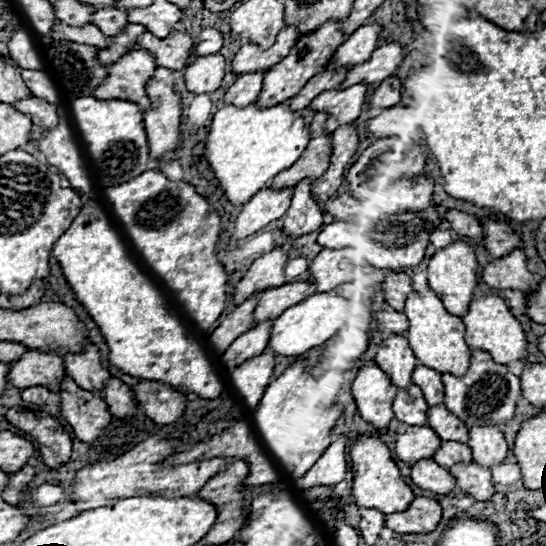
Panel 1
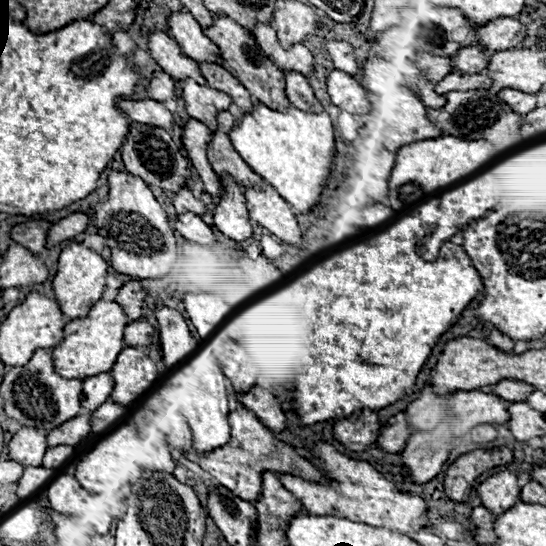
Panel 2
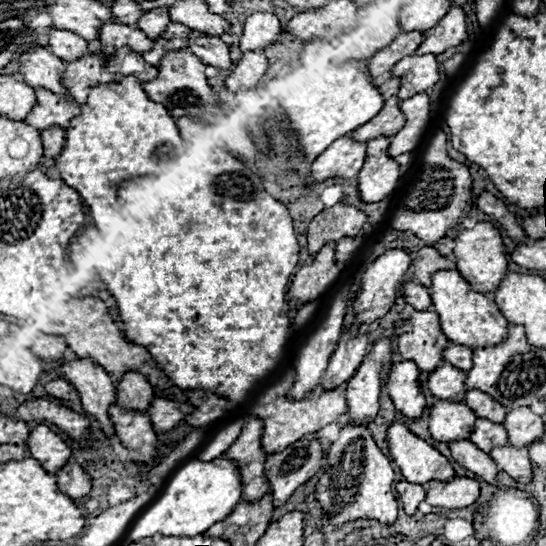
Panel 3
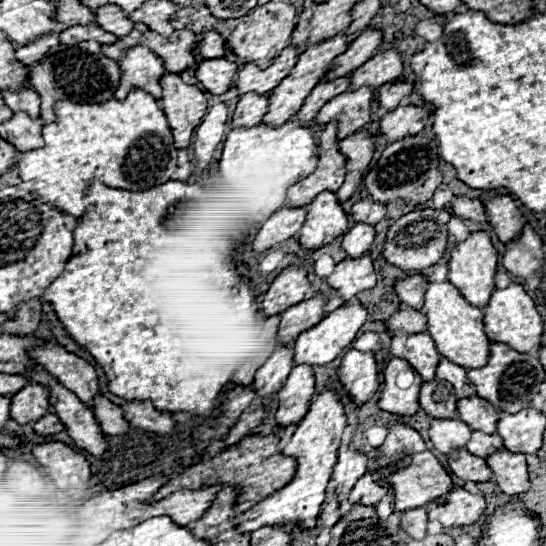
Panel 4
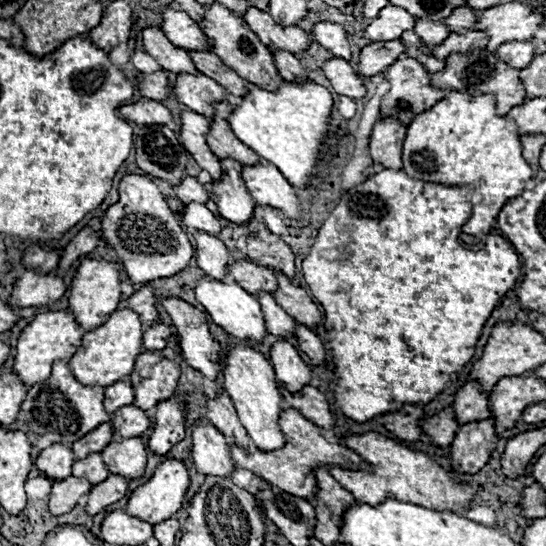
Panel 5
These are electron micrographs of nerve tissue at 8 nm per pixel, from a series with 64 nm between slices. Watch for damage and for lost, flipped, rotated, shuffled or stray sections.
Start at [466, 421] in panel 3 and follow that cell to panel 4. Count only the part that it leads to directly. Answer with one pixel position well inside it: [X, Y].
[447, 435]

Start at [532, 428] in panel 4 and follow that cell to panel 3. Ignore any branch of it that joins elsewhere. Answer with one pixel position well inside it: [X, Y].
[525, 428]

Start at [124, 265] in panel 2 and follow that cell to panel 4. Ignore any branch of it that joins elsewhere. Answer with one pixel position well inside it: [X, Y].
[418, 240]

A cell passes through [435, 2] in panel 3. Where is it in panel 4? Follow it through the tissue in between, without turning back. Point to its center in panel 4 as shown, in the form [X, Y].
[364, 47]

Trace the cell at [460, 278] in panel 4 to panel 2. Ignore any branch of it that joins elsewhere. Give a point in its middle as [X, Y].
[80, 278]

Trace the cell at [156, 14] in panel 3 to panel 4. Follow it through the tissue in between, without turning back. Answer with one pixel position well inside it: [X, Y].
[113, 19]

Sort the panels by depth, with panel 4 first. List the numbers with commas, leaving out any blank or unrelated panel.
4, 1, 2, 5, 3

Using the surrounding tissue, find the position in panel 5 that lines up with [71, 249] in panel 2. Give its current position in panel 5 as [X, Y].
[91, 261]

